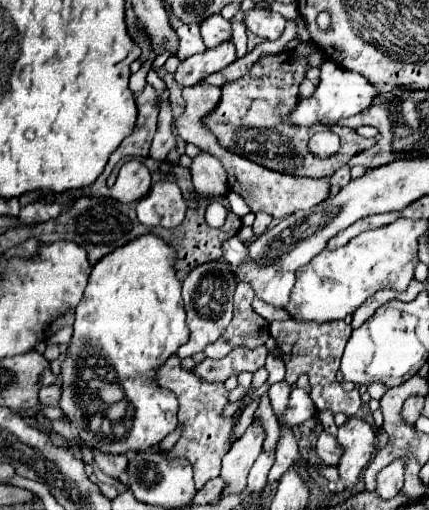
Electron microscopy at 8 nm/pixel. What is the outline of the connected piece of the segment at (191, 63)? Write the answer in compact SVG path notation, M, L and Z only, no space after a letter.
M233 41L223 43L223 45L215 47L215 49L207 49L201 55L193 55L193 57L185 59L177 67L177 71L175 71L175 81L179 85L183 85L183 87L199 85L205 77L225 69L235 59L237 57L235 57L235 45L233 45Z

